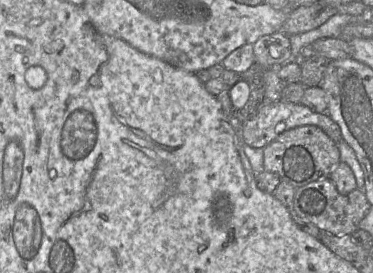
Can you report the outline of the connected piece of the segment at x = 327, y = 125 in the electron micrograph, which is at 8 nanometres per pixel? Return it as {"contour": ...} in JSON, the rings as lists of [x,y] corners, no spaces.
{"contour":[[[264,101],[253,117],[241,125],[243,142],[252,148],[264,148],[280,134],[290,129],[313,125],[322,129],[335,143],[343,140],[339,126],[327,113],[316,113],[302,104],[292,104],[283,101]]]}

